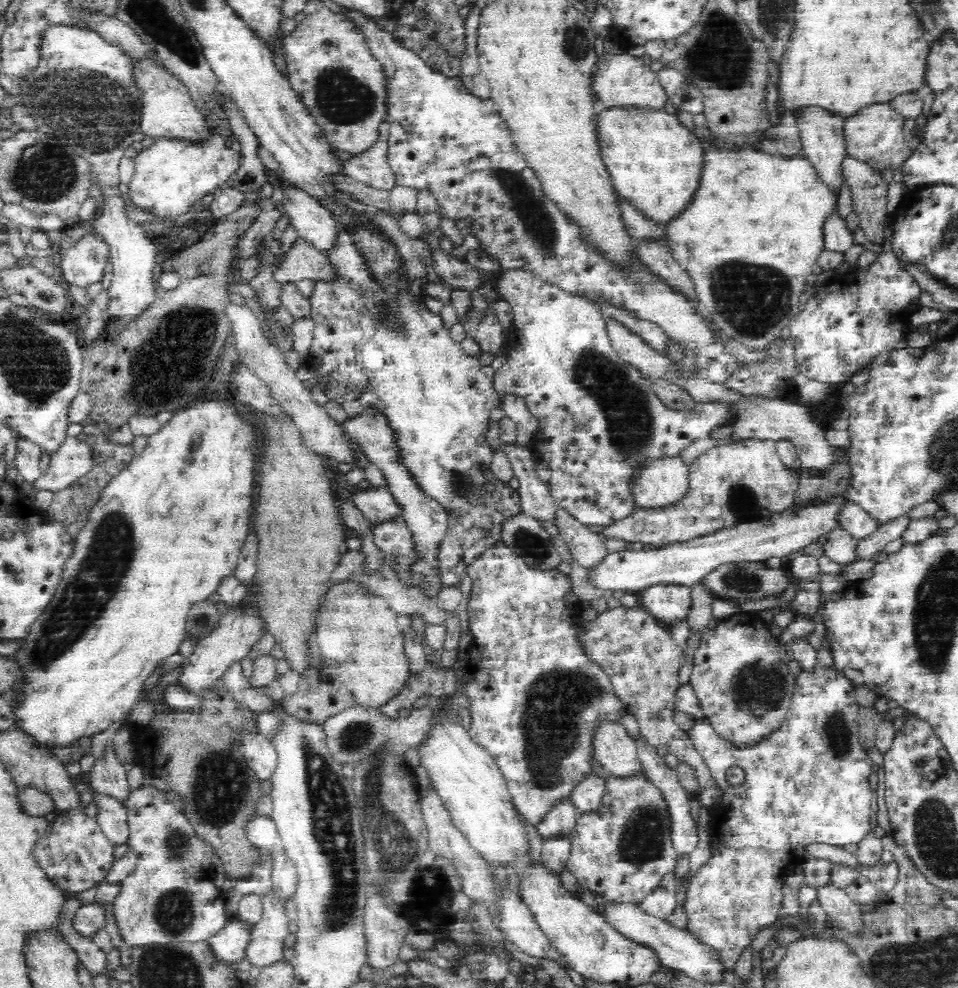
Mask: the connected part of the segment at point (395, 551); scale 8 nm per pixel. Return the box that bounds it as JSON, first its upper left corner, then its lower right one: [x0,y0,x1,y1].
[373,518,416,556]

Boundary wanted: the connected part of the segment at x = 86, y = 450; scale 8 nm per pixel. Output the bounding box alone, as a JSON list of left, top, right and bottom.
[33,437,93,491]

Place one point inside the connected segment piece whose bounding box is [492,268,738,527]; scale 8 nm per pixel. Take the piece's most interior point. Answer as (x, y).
(597, 417)

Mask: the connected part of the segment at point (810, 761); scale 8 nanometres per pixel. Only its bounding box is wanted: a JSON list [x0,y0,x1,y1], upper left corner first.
[675,665,873,972]

